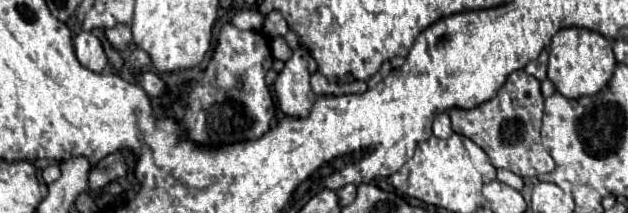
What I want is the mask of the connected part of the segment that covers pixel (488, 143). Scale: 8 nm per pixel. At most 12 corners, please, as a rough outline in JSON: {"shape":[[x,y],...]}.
{"shape":[[514,71],[492,101],[448,111],[454,133],[520,177],[554,171],[540,81]]}

